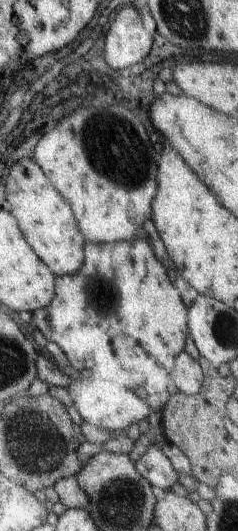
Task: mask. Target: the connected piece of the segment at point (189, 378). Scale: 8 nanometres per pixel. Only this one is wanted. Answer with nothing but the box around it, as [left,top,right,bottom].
[173,352,203,394]

